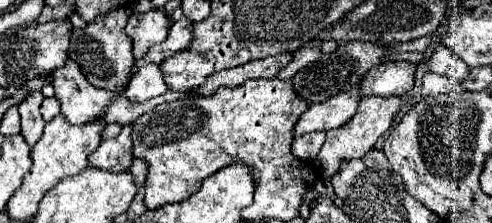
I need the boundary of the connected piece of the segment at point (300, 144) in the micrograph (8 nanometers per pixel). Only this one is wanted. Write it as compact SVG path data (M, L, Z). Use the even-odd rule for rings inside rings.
M314 131L308 135L298 135L292 141L292 153L298 159L316 159L316 155L320 153L324 143L324 131Z

